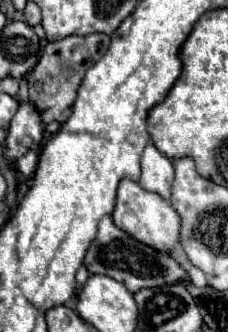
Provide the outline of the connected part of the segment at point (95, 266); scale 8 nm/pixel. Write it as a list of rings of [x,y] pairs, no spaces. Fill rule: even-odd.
[[[109,215],[101,219],[99,233],[97,233],[95,241],[91,243],[83,263],[85,263],[85,267],[89,269],[91,275],[93,273],[111,275],[115,281],[125,283],[125,287],[131,293],[135,293],[143,287],[161,287],[161,285],[177,283],[177,281],[183,281],[187,277],[185,271],[171,259],[171,255],[165,255],[165,253],[159,253],[159,251],[155,251],[147,245],[141,245],[139,241],[129,237],[125,231],[117,229]]]

